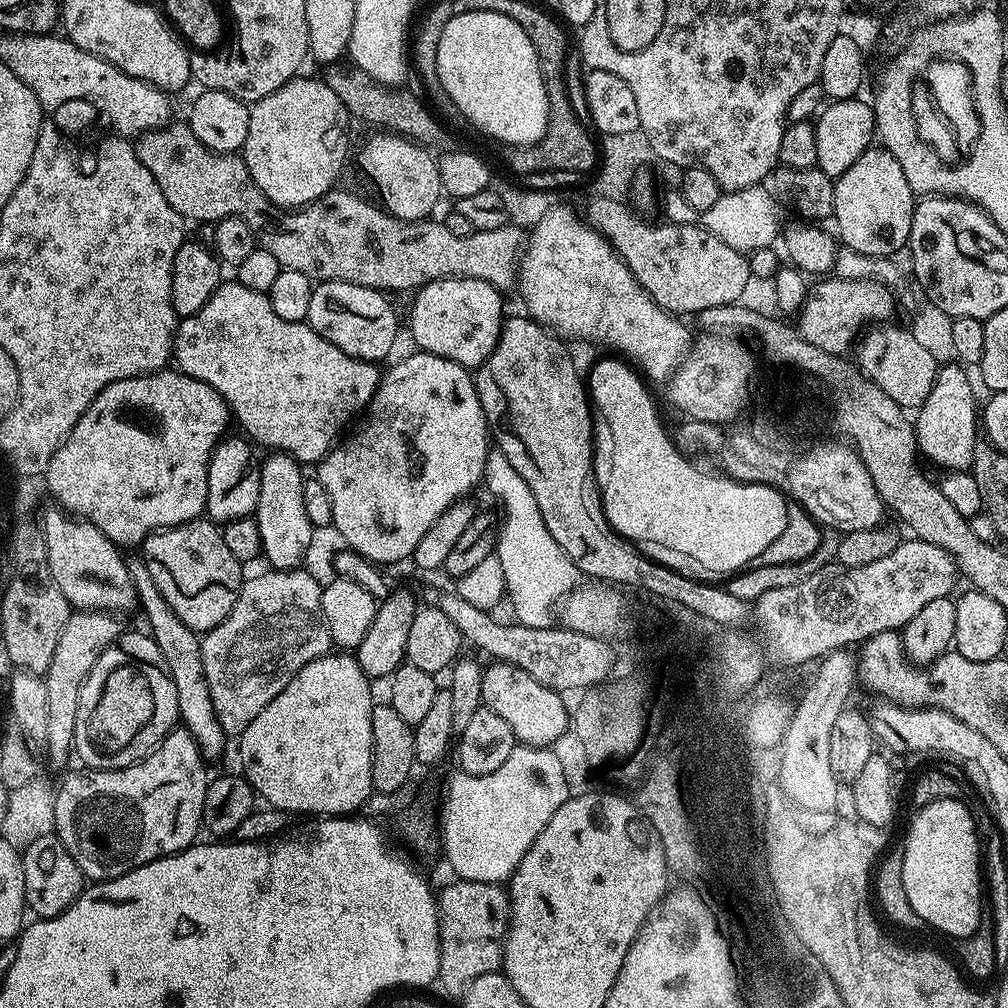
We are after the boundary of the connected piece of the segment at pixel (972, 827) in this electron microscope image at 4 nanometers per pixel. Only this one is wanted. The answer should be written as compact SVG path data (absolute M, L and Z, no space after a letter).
M942 798L913 811L904 836L900 875L917 918L955 938L975 935L982 919L982 840L976 837L976 820L964 812L964 803Z

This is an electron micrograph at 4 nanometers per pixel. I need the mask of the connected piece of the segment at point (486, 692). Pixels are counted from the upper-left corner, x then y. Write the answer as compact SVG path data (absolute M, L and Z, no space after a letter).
M492 662L483 669L481 678L483 707L494 710L498 718L503 718L510 730L514 730L520 744L529 744L531 748L552 748L564 735L569 735L570 708L564 705L565 697L542 686L538 678L530 678L526 670L513 664Z

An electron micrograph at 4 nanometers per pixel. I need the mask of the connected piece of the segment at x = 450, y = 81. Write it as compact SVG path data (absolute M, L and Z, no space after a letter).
M467 12L450 18L450 22L446 22L446 26L436 43L436 65L438 66L438 78L440 79L443 95L448 95L452 99L453 106L478 131L485 132L490 139L501 140L504 146L527 146L538 143L546 134L546 126L548 125L548 86L544 82L544 75L540 69L540 59L530 42L530 38L526 38L526 30L522 30L522 26L518 26L518 22L514 22L509 16L503 16L497 12Z

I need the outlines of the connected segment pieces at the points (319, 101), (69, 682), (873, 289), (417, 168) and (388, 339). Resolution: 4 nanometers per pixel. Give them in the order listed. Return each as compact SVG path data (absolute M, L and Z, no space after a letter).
M298 74L290 82L286 82L278 90L274 90L274 94L266 94L266 98L255 101L249 107L250 114L250 130L246 134L246 142L242 149L242 155L246 166L250 170L250 178L254 178L254 182L258 186L258 190L262 190L262 194L266 194L266 198L270 198L270 202L277 208L285 210L302 210L307 204L313 204L315 200L320 200L323 196L327 196L329 192L337 187L336 179L340 176L340 171L344 168L344 163L348 160L348 122L350 123L349 112L342 104L342 98L338 98L334 94L334 90L327 85L323 78L316 80L312 76L304 76Z
M76 610L69 615L66 626L62 626L58 646L54 646L54 658L50 660L48 671L42 676L46 686L46 734L43 741L48 744L48 760L56 768L67 762L68 755L73 755L80 688L86 682L90 670L94 670L100 655L120 639L120 620L121 617L114 612Z
M817 280L820 281L811 285L799 310L798 331L802 338L806 338L806 342L818 346L818 350L826 350L826 354L844 356L853 351L865 327L864 320L888 322L893 319L892 311L896 308L896 300L892 297L893 289L889 285L879 280Z
M376 130L360 152L360 168L380 191L379 203L400 220L427 220L442 197L438 160L426 147L388 130Z
M321 280L312 289L306 323L322 334L326 342L334 342L338 350L350 354L350 358L381 362L396 344L396 312L387 298L378 288L341 280Z

